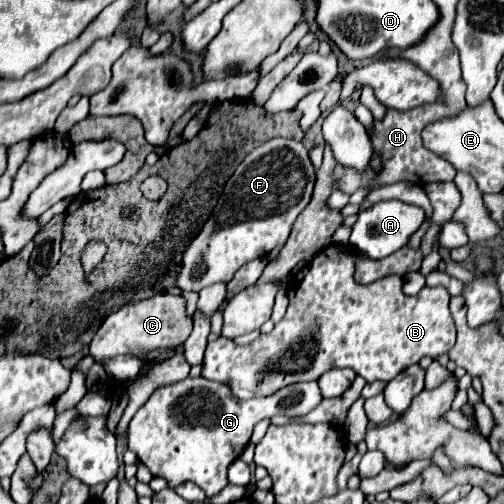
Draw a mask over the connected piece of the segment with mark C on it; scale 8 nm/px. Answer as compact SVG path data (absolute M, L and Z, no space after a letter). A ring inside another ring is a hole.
M157 294L147 300L121 306L117 312L109 314L99 326L99 330L95 332L89 350L95 360L129 354L129 352L145 354L155 348L171 348L183 344L189 338L191 328L193 328L193 320L185 316L185 300L181 296Z

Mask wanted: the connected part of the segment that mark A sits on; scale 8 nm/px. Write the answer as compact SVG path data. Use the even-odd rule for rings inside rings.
M399 200L377 202L375 206L359 212L357 222L353 224L349 244L353 248L357 248L359 252L363 252L367 258L381 260L381 258L397 252L399 248L407 246L409 238L417 232L417 228L423 224L423 220L425 220L425 212L419 206L411 206L411 204L405 204Z

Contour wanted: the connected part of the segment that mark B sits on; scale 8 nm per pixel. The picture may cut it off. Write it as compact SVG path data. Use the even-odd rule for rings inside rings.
M329 246L317 254L307 268L289 280L289 308L285 318L277 322L269 334L261 334L255 342L245 346L239 346L223 336L209 342L203 360L203 376L207 380L227 384L235 398L251 400L259 396L271 396L289 384L319 380L319 376L331 368L351 368L357 376L365 378L365 382L389 382L405 368L419 364L423 356L437 360L453 348L455 328L453 318L449 316L451 296L445 287L425 286L416 296L409 298L401 290L401 276L387 276L385 280L377 280L367 286L357 284L353 280L353 264L355 254L351 254L347 246Z

